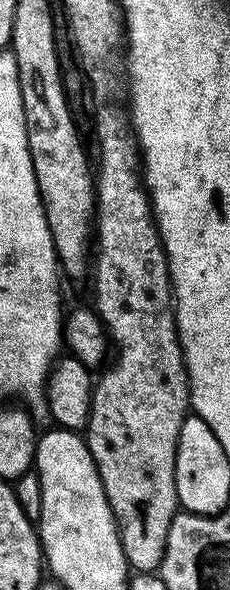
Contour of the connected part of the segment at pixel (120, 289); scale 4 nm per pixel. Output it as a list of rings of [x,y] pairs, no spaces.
[[[101,107],[93,115],[93,131],[97,134],[97,159],[95,155],[95,186],[97,188],[97,213],[95,216],[95,262],[91,267],[91,280],[93,291],[97,294],[95,310],[101,317],[104,330],[108,338],[117,346],[117,360],[108,364],[109,372],[102,379],[96,380],[93,389],[93,404],[89,406],[87,422],[89,422],[89,435],[87,446],[91,457],[97,466],[101,484],[109,507],[113,510],[113,520],[117,522],[117,532],[121,538],[121,548],[125,560],[130,568],[137,573],[153,573],[158,570],[165,556],[167,533],[171,529],[171,521],[179,514],[177,490],[175,489],[175,457],[177,456],[177,442],[179,433],[183,429],[183,421],[191,411],[191,392],[189,390],[189,374],[185,368],[185,354],[181,351],[181,339],[177,336],[177,313],[175,310],[175,296],[169,282],[169,258],[161,244],[161,235],[157,231],[157,223],[153,219],[153,207],[149,203],[149,192],[143,186],[143,168],[141,165],[141,152],[131,134],[131,124],[126,112],[117,107]]]

